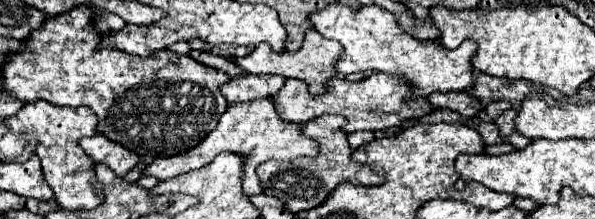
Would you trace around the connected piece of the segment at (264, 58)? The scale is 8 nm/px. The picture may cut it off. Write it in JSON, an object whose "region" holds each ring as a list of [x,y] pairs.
{"region":[[[308,30],[304,44],[298,52],[282,52],[282,54],[274,54],[270,50],[270,46],[262,44],[256,46],[256,50],[244,58],[234,58],[234,62],[244,68],[250,74],[280,74],[284,78],[298,78],[304,80],[308,84],[308,90],[312,94],[324,94],[326,82],[332,80],[336,76],[336,62],[340,58],[340,54],[344,52],[342,44],[336,40],[326,40],[322,34],[318,34],[316,30]]]}

